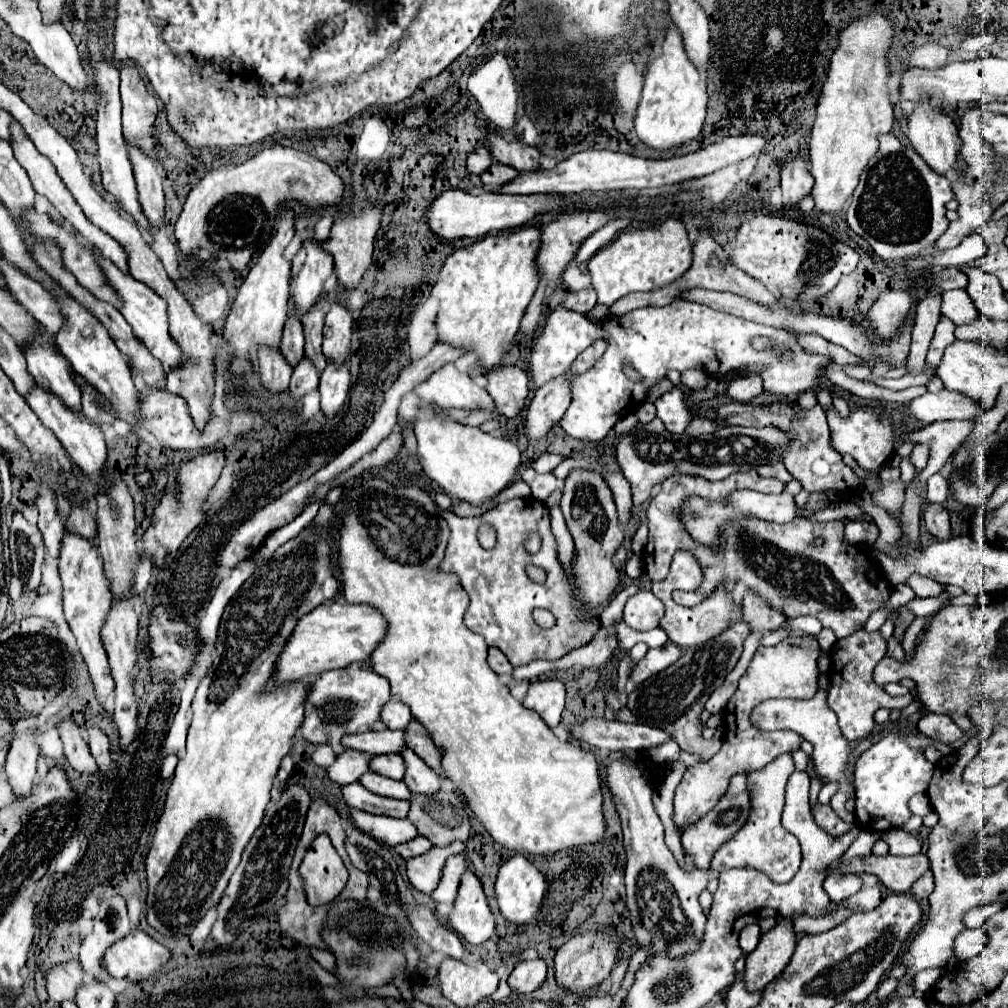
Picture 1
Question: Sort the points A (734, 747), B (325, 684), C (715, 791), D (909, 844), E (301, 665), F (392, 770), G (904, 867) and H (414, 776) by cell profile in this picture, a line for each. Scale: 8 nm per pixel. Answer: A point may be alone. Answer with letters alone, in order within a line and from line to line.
A C
B
D
E
F
G
H

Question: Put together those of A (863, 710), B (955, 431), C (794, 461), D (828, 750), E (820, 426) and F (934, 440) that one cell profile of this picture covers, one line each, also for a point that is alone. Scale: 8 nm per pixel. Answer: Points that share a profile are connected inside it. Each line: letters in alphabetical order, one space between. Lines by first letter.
A
B F
C E
D

